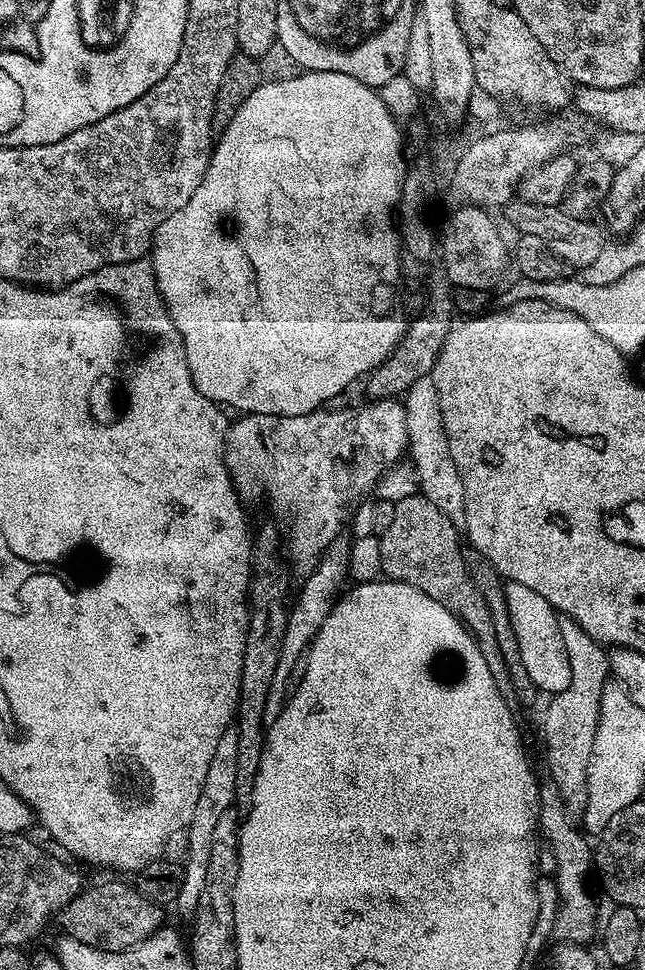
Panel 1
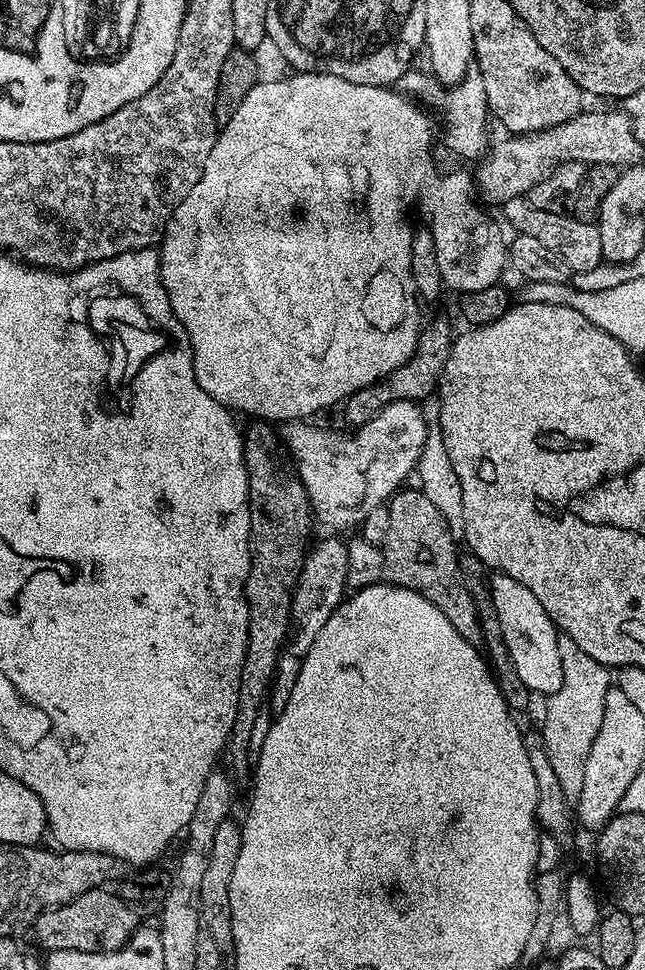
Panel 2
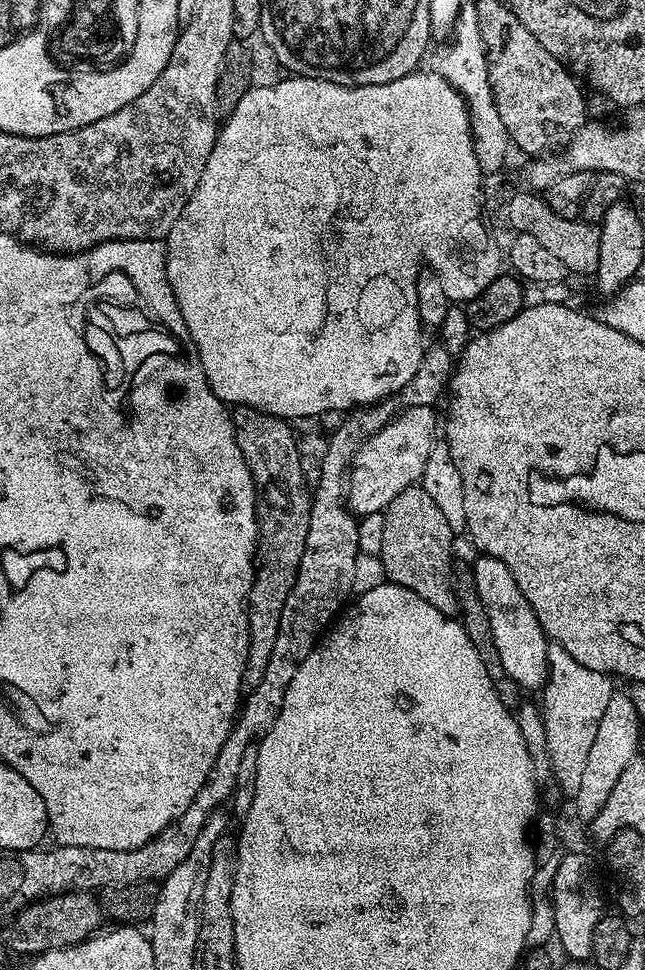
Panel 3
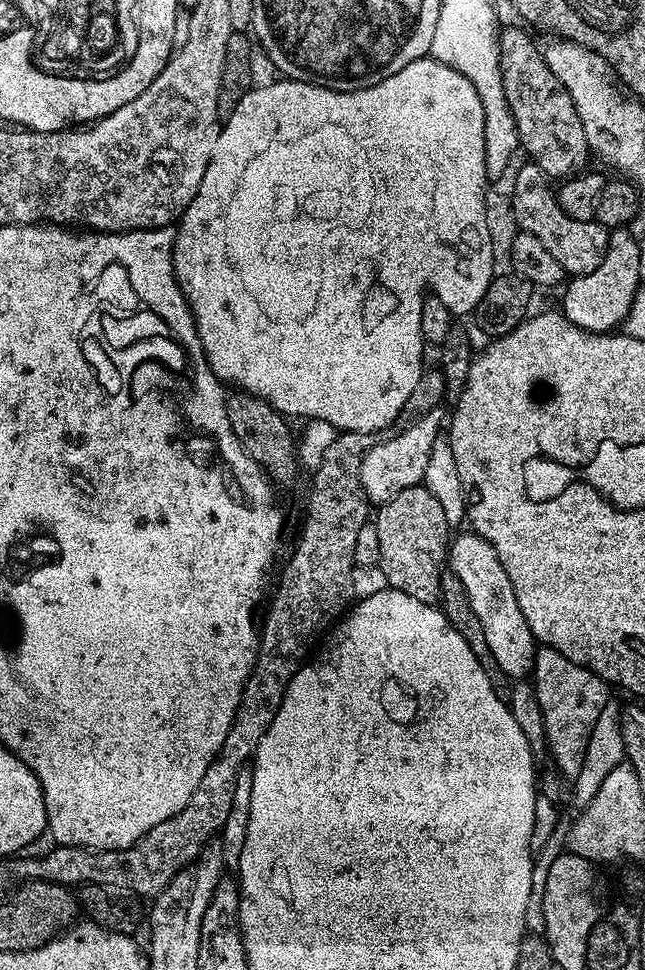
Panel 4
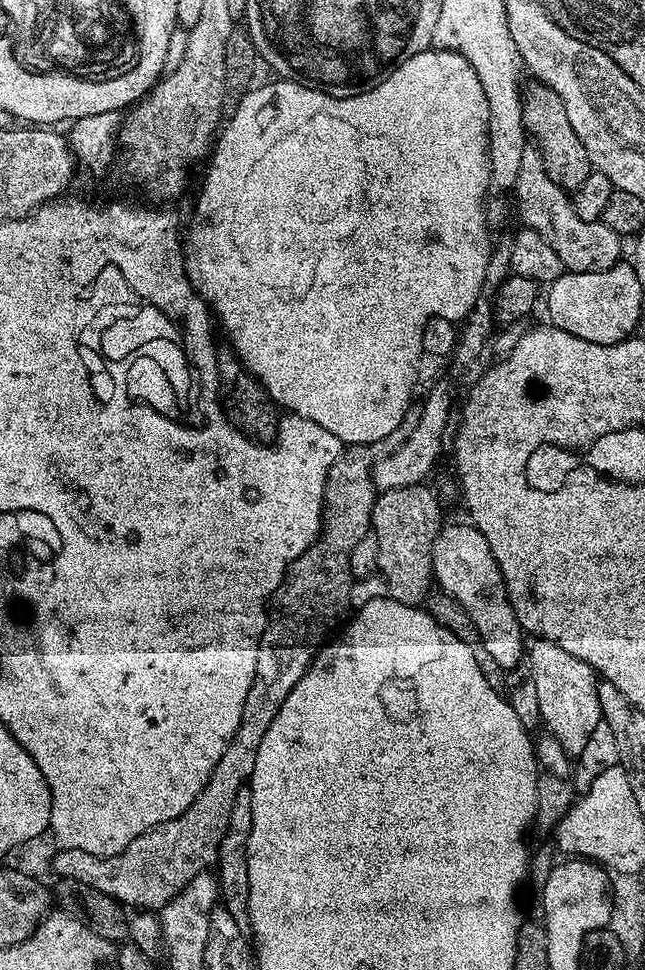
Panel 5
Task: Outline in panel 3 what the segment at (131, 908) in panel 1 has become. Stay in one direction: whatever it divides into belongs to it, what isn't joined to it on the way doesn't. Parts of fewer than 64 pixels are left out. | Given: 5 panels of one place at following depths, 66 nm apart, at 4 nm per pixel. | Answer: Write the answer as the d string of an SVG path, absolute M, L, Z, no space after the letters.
M64 892L61 896L46 896L42 900L33 900L10 921L12 929L6 937L9 949L13 953L39 954L52 948L69 948L72 944L81 944L106 920L101 901L99 904L94 897L92 892Z

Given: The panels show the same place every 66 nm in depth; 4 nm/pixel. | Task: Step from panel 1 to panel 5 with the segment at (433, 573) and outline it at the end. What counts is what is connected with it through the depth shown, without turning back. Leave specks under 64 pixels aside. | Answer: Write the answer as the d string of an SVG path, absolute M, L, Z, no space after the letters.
M424 484L402 486L380 492L374 502L370 532L378 538L378 572L388 584L388 596L403 604L423 605L434 588L432 551L442 519L441 501L432 492Z

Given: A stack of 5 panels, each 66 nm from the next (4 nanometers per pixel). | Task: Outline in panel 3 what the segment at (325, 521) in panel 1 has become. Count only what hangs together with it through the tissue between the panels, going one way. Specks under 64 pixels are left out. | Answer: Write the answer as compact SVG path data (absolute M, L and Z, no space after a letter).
M431 404L404 408L391 422L379 428L362 447L356 451L352 461L352 471L348 473L348 491L346 503L357 517L364 517L375 512L383 512L402 494L402 490L413 487L419 481L422 470L426 470L426 458L430 458L430 450L438 436L437 409Z

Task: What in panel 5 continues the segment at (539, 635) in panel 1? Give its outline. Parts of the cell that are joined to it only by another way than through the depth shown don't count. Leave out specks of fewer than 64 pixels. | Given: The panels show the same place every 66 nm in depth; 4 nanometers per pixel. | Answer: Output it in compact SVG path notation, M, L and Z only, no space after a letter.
M465 522L465 524L445 523L441 527L432 551L432 574L439 591L453 596L461 604L462 610L466 610L471 622L474 622L479 636L479 647L484 648L494 658L494 661L498 662L498 665L505 670L517 667L526 656L526 633L521 628L518 618L510 606L510 598L506 594L502 570L490 550L490 542L486 542L486 538L482 538L482 534L475 524L471 522Z

